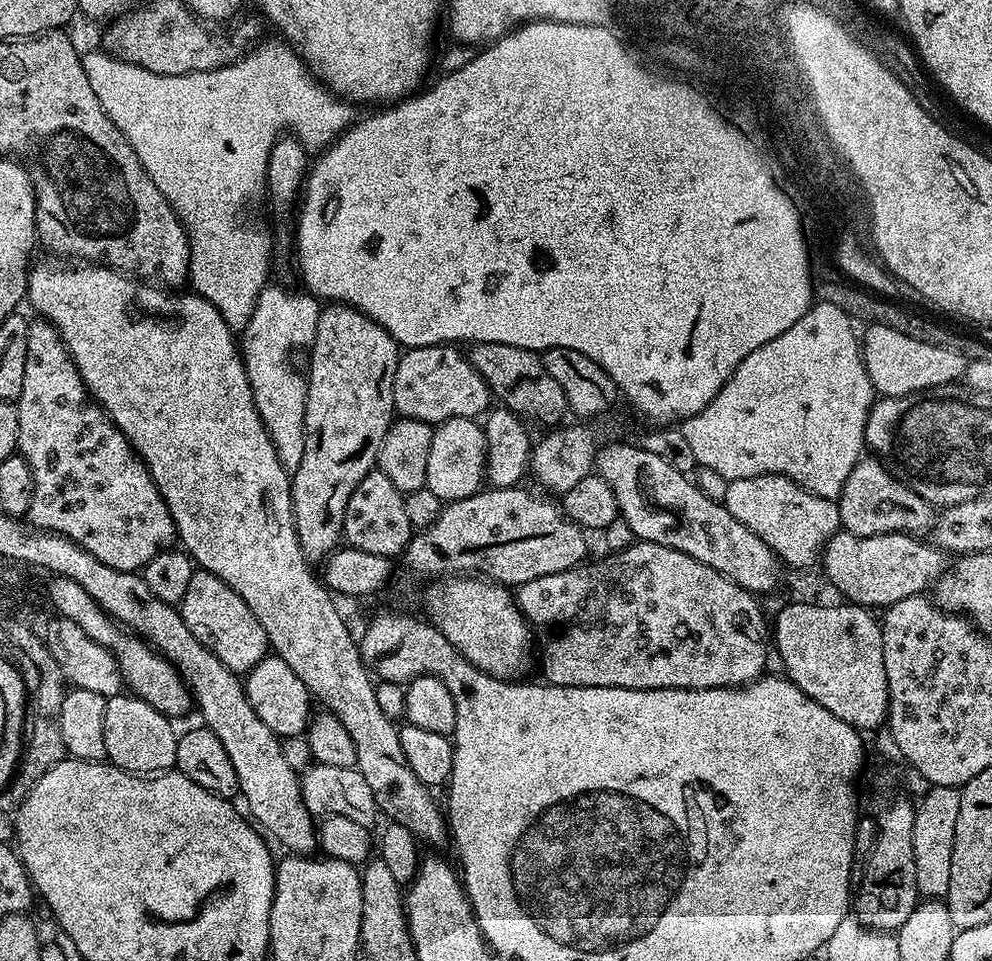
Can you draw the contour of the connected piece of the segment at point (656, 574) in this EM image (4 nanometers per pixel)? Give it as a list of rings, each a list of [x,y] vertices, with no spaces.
[[[632,542],[629,548],[604,556],[593,564],[581,562],[565,572],[546,574],[530,582],[519,585],[514,595],[520,613],[528,621],[538,645],[538,668],[544,671],[543,679],[549,684],[574,686],[575,688],[629,688],[630,690],[662,690],[663,688],[739,688],[741,684],[751,684],[765,675],[764,663],[769,650],[770,632],[764,629],[765,609],[753,593],[738,586],[730,578],[718,574],[706,562],[682,554],[682,550],[670,550],[670,546],[658,546],[643,542]]]

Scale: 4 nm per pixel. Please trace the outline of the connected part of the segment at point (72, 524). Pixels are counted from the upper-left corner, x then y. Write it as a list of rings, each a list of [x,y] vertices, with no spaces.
[[[43,318],[33,319],[29,323],[28,333],[26,334],[26,378],[22,381],[22,394],[14,403],[18,410],[16,452],[28,463],[32,475],[32,497],[26,513],[27,523],[31,527],[45,532],[56,532],[59,536],[72,540],[78,546],[85,548],[98,562],[102,562],[119,572],[139,573],[146,566],[146,562],[150,562],[150,558],[154,558],[154,554],[165,551],[173,543],[176,536],[176,523],[172,521],[170,510],[166,506],[154,478],[149,474],[144,461],[133,450],[131,442],[117,430],[110,417],[89,396],[88,387],[82,382],[82,378],[72,361],[72,356],[62,342],[59,330]]]

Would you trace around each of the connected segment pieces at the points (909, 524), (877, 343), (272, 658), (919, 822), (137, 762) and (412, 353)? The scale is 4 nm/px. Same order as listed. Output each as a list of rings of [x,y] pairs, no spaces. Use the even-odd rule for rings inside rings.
[[[861,458],[850,470],[850,478],[842,486],[838,497],[840,527],[850,534],[873,536],[887,532],[924,534],[934,523],[934,508],[901,480],[896,479],[879,459]]]
[[[874,324],[867,331],[862,336],[862,355],[872,387],[880,396],[909,396],[912,392],[957,383],[970,363],[967,356],[953,348],[915,340],[898,330],[890,330],[890,326]]]
[[[275,654],[263,656],[243,677],[244,693],[254,706],[254,714],[270,726],[270,730],[275,736],[281,738],[285,736],[303,736],[308,731],[309,723],[314,715],[313,697],[310,695],[307,686],[282,662],[282,658]]]
[[[930,786],[926,791],[920,804],[915,805],[914,830],[911,832],[916,889],[925,899],[939,899],[945,897],[949,890],[954,829],[958,822],[961,796],[959,789],[954,787]]]
[[[131,694],[109,696],[106,699],[106,714],[104,715],[104,737],[106,738],[106,760],[123,772],[133,774],[159,774],[169,771],[176,762],[177,729],[172,729],[173,721],[164,716],[150,702]]]
[[[451,343],[407,349],[401,355],[394,378],[395,415],[433,426],[450,418],[480,418],[489,411],[488,383],[474,370],[467,355]]]

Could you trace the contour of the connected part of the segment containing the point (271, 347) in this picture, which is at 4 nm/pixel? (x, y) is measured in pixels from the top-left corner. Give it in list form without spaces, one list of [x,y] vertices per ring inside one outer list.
[[[266,286],[260,292],[246,326],[241,329],[240,349],[254,394],[255,408],[271,436],[279,461],[291,474],[301,465],[305,450],[307,379],[301,371],[295,370],[289,355],[294,348],[311,347],[322,304],[311,294],[292,294],[272,287]]]

